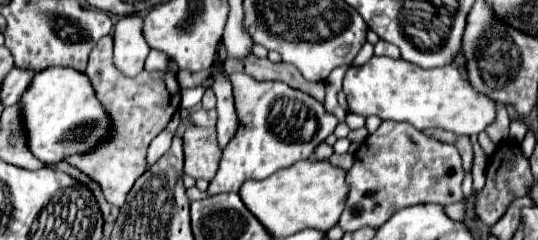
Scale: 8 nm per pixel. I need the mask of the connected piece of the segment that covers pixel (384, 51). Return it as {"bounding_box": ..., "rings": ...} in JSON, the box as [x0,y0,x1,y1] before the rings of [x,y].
{"bounding_box":[375,39,399,59],"rings":[[[379,39],[379,43],[375,45],[375,55],[389,55],[391,59],[399,59],[399,49],[383,39]]]}

